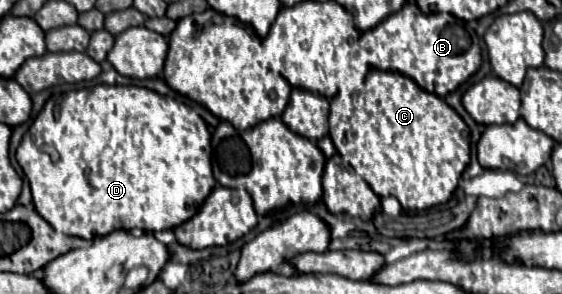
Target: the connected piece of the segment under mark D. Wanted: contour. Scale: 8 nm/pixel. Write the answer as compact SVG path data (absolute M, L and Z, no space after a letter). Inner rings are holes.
M95 85L91 89L73 89L63 95L53 95L41 113L35 117L33 125L23 135L19 147L17 147L17 161L27 175L31 183L31 193L35 195L35 209L37 213L55 229L69 237L81 237L81 239L93 239L95 235L107 235L115 229L143 229L143 231L163 231L173 229L181 225L197 207L205 201L209 191L215 187L213 171L211 171L211 159L209 159L209 129L207 123L185 103L169 99L157 91L151 91L147 87L135 87L135 85Z

